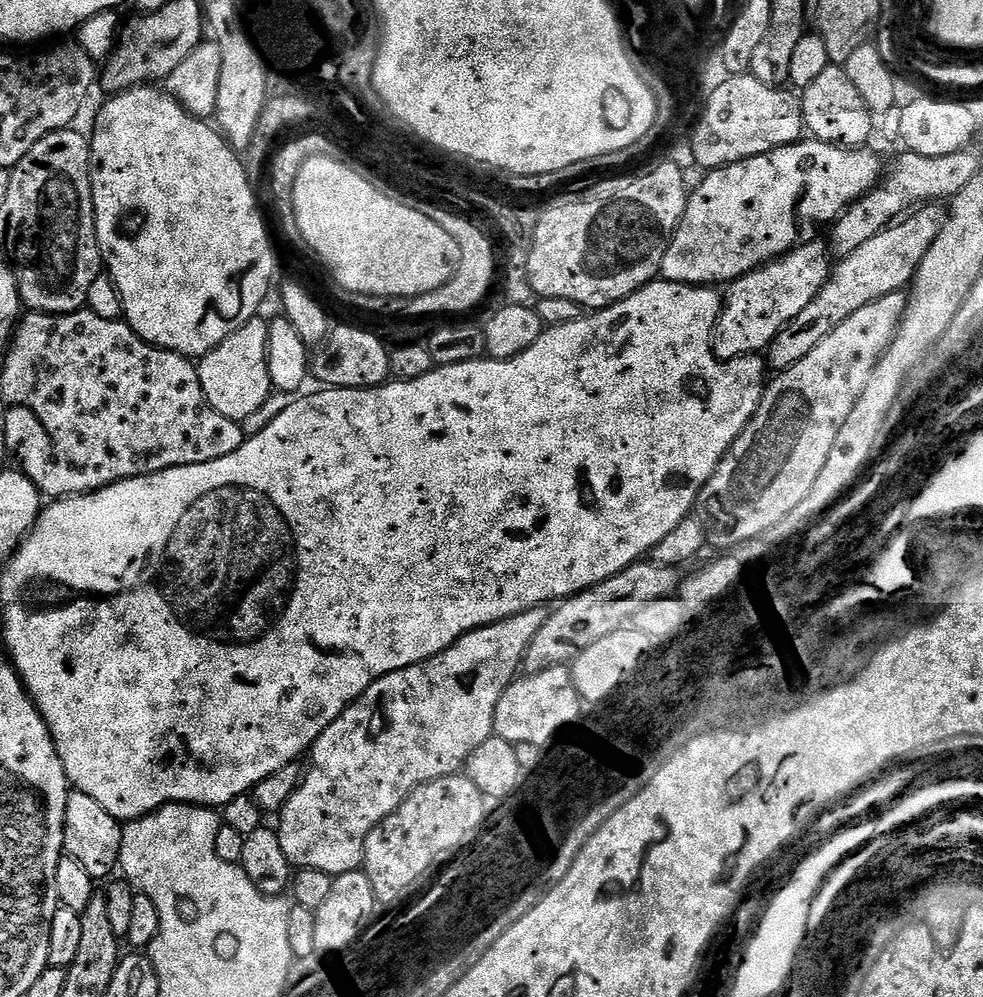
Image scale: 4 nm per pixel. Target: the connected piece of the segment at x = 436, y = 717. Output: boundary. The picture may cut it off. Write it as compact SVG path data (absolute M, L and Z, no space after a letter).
M547 607L531 608L497 624L491 624L466 634L458 642L454 642L449 648L442 650L442 654L438 654L426 662L406 666L394 674L386 674L382 678L378 678L353 704L349 704L347 710L333 724L326 726L324 733L312 743L311 749L307 753L308 768L306 764L306 771L303 773L300 783L296 785L288 801L284 803L284 809L278 813L278 820L280 820L278 831L282 842L282 854L286 854L293 869L322 870L333 878L347 872L361 871L364 862L364 847L370 830L374 830L390 814L394 814L394 810L398 810L398 806L402 806L405 798L418 786L422 786L426 782L434 782L443 776L457 775L467 765L474 750L478 750L478 746L482 746L482 742L492 739L494 735L494 710L498 710L498 702L502 698L502 694L509 688L513 680L517 679L524 663L526 650L534 638L534 634L538 634L538 630L542 630L542 626L548 621L548 614Z

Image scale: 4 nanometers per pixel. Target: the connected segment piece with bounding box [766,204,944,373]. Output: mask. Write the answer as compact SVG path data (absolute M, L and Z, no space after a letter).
M934 204L922 206L881 234L874 235L860 249L839 261L817 298L794 318L794 322L786 325L766 349L767 367L776 368L772 370L777 373L785 372L794 362L806 358L806 354L810 354L810 350L814 350L814 346L818 346L818 342L830 334L830 330L842 326L842 322L862 306L869 305L886 294L905 289L915 279L917 266L940 233L943 217L941 207Z

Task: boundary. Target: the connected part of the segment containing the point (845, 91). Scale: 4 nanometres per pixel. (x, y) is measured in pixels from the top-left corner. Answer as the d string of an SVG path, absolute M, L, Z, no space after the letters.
M829 64L822 74L814 78L802 89L799 97L800 109L804 115L804 126L807 135L814 140L821 140L824 144L839 148L862 148L872 136L872 120L874 113L862 102L862 94L854 87L854 82L846 74L846 70L839 64Z

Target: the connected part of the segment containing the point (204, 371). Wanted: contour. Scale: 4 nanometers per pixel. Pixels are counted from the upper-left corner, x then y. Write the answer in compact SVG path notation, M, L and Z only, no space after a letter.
M257 318L246 322L230 338L218 342L214 350L199 357L200 385L206 402L218 414L242 422L254 414L273 395L268 369L268 325L269 321Z

